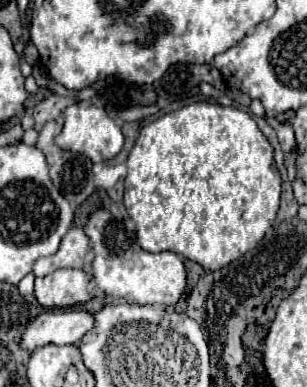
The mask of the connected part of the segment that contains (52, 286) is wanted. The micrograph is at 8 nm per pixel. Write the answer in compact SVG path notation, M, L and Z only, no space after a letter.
M61 268L43 278L35 278L33 294L43 308L71 308L95 296L89 290L89 276L85 270L75 268Z

